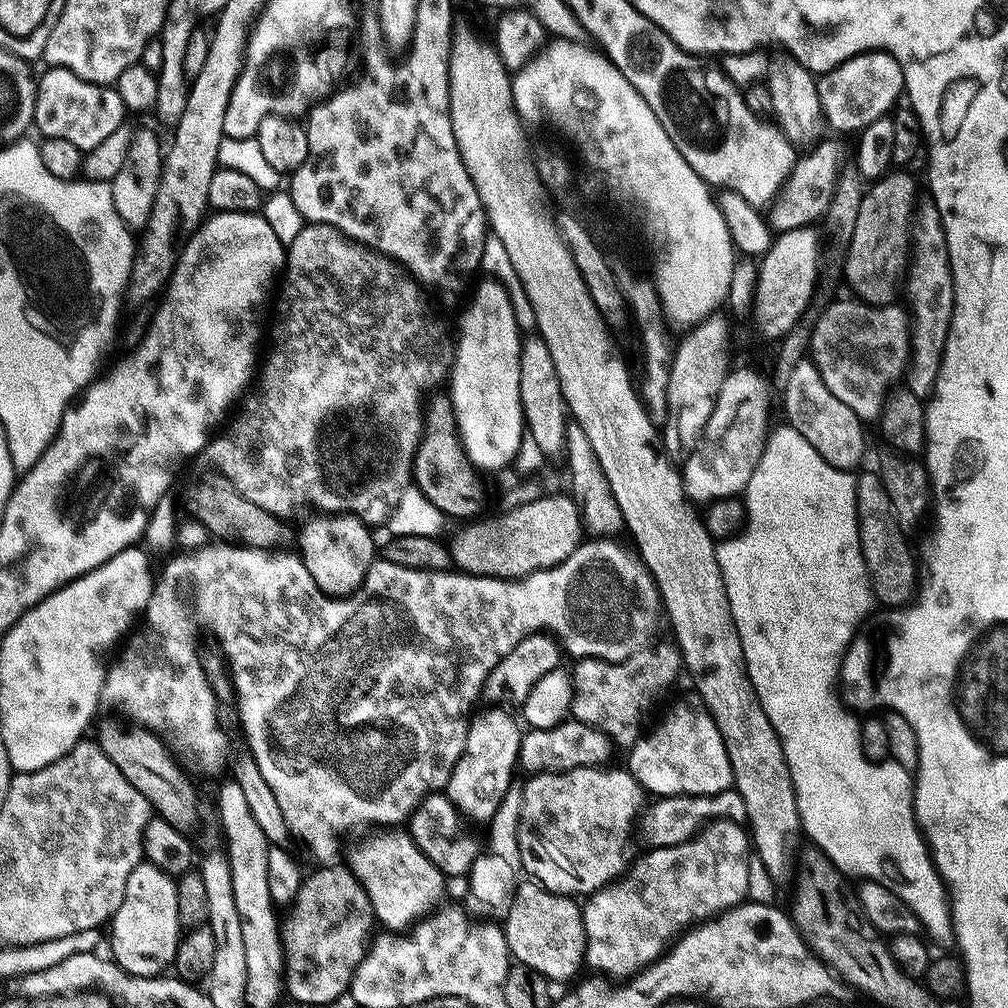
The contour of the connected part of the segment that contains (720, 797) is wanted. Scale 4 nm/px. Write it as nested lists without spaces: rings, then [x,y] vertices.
[[[735,787],[709,796],[661,796],[651,802],[653,804],[649,803],[638,817],[638,836],[640,832],[649,849],[678,846],[696,835],[709,820],[730,819],[744,824],[748,819],[746,802],[742,802],[742,794],[738,794]]]

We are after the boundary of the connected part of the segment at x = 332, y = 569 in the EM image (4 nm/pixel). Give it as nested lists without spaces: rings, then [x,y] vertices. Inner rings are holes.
[[[316,514],[313,517],[300,532],[298,555],[304,561],[306,570],[310,570],[310,578],[314,578],[314,582],[326,595],[333,598],[350,596],[362,586],[372,561],[377,559],[378,544],[372,541],[373,529],[363,520],[347,514]]]

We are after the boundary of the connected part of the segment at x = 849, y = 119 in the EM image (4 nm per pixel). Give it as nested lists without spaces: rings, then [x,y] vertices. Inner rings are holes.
[[[861,52],[860,55],[842,62],[834,70],[823,73],[817,79],[816,85],[827,127],[829,129],[837,128],[840,132],[852,132],[852,134],[858,134],[876,120],[885,119],[897,107],[896,99],[899,96],[901,99],[904,92],[902,70],[888,52]]]

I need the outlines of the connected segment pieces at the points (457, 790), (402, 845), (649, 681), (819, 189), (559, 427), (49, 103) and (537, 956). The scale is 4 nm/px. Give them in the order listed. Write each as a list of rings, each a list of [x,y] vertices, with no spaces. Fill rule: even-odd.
[[[488,706],[485,712],[477,711],[471,717],[464,753],[458,758],[448,779],[448,800],[465,821],[492,820],[494,810],[498,810],[502,798],[506,798],[506,790],[512,785],[512,771],[518,768],[522,724],[517,717],[516,721],[506,709],[500,707],[504,706]]]
[[[376,830],[369,840],[360,840],[348,852],[346,867],[366,890],[372,903],[372,914],[390,930],[404,930],[437,907],[444,892],[443,872],[418,850],[404,830]]]
[[[675,643],[649,646],[636,652],[622,662],[580,658],[575,661],[576,669],[571,669],[572,677],[572,711],[571,715],[583,724],[605,732],[624,750],[631,749],[640,739],[642,728],[640,719],[644,712],[652,708],[668,692],[668,687],[682,676],[680,649]]]
[[[824,138],[811,150],[797,159],[784,180],[784,185],[772,197],[766,208],[768,227],[779,234],[795,228],[807,228],[815,225],[823,217],[835,192],[836,180],[842,170],[840,164],[840,144],[836,140]],[[813,151],[813,152],[812,152]],[[768,211],[768,212],[767,212]],[[816,220],[816,221],[815,221]]]
[[[539,335],[525,339],[520,346],[520,401],[524,411],[524,422],[527,431],[538,442],[545,457],[552,458],[565,451],[564,435],[570,423],[570,413],[562,386],[558,382],[558,370],[554,370],[554,358],[546,350],[546,342]]]
[[[48,66],[43,70],[45,72],[39,73],[36,82],[36,101],[34,102],[34,128],[35,131],[41,132],[39,134],[41,137],[66,138],[66,142],[74,142],[74,146],[78,146],[80,151],[85,153],[94,150],[94,146],[98,146],[98,142],[110,138],[110,134],[114,134],[114,130],[125,127],[126,109],[115,87],[83,80],[78,78],[78,74],[65,68]]]
[[[525,879],[516,888],[516,897],[510,910],[503,917],[502,927],[504,937],[508,943],[511,959],[517,965],[524,965],[542,975],[549,982],[555,980],[568,980],[581,967],[586,964],[586,941],[584,938],[584,917],[582,908],[573,897],[559,896],[556,892],[546,890],[535,880]]]

